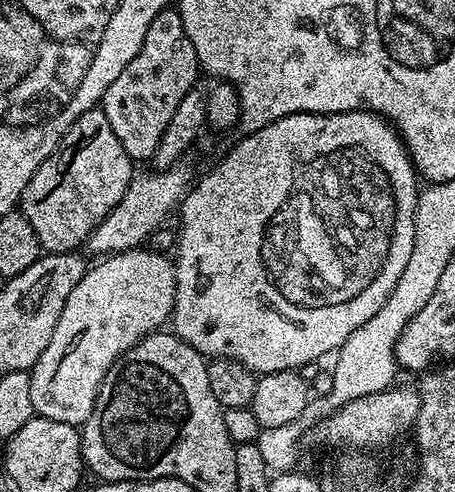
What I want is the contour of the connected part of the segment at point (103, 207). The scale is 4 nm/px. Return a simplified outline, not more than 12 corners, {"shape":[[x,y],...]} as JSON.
{"shape":[[102,108],[72,122],[21,213],[78,251],[133,177]]}

